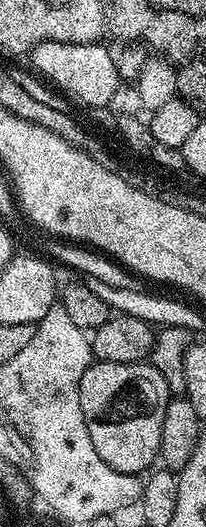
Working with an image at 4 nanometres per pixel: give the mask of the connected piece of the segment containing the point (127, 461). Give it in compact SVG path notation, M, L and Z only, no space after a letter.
M94 361L87 372L83 372L83 380L79 384L79 408L83 408L83 420L87 424L87 432L91 432L91 444L95 444L95 452L103 456L112 470L118 470L120 474L140 475L141 470L148 471L154 465L153 458L155 462L161 449L163 416L170 397L171 391L163 376L159 376L159 372L148 361L131 364Z

